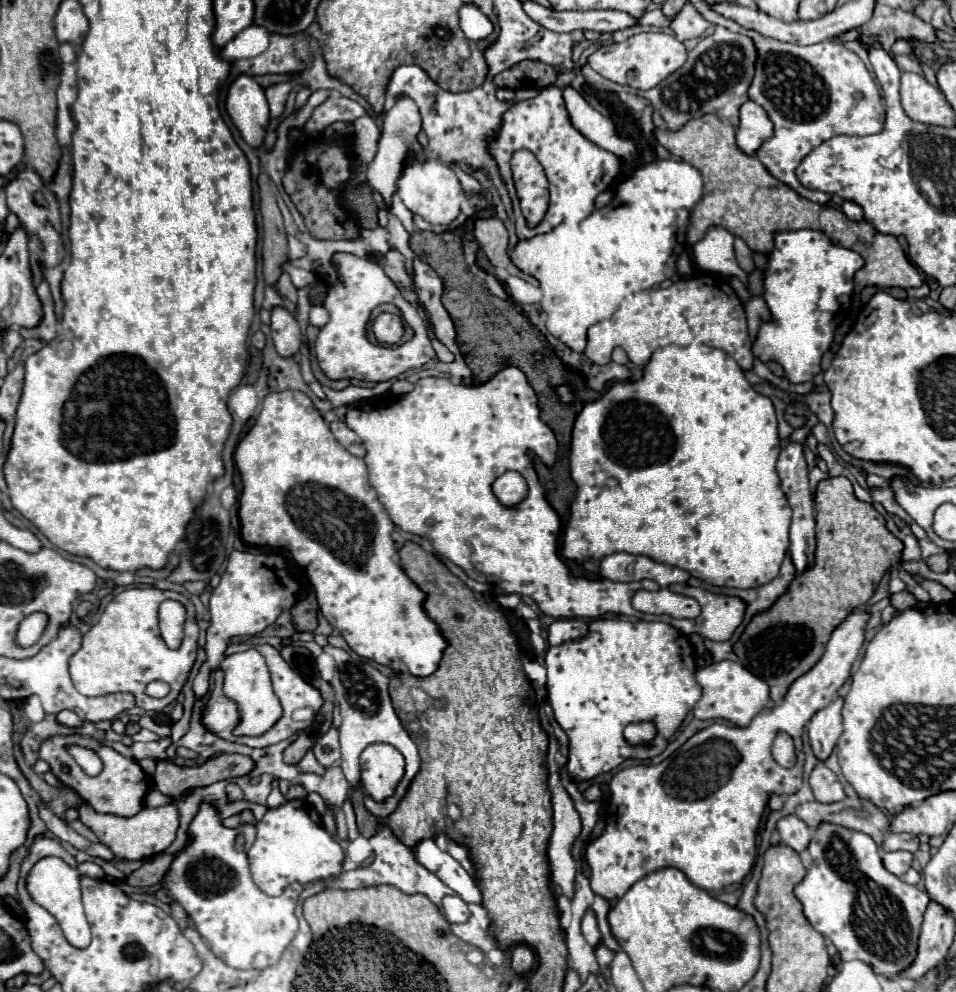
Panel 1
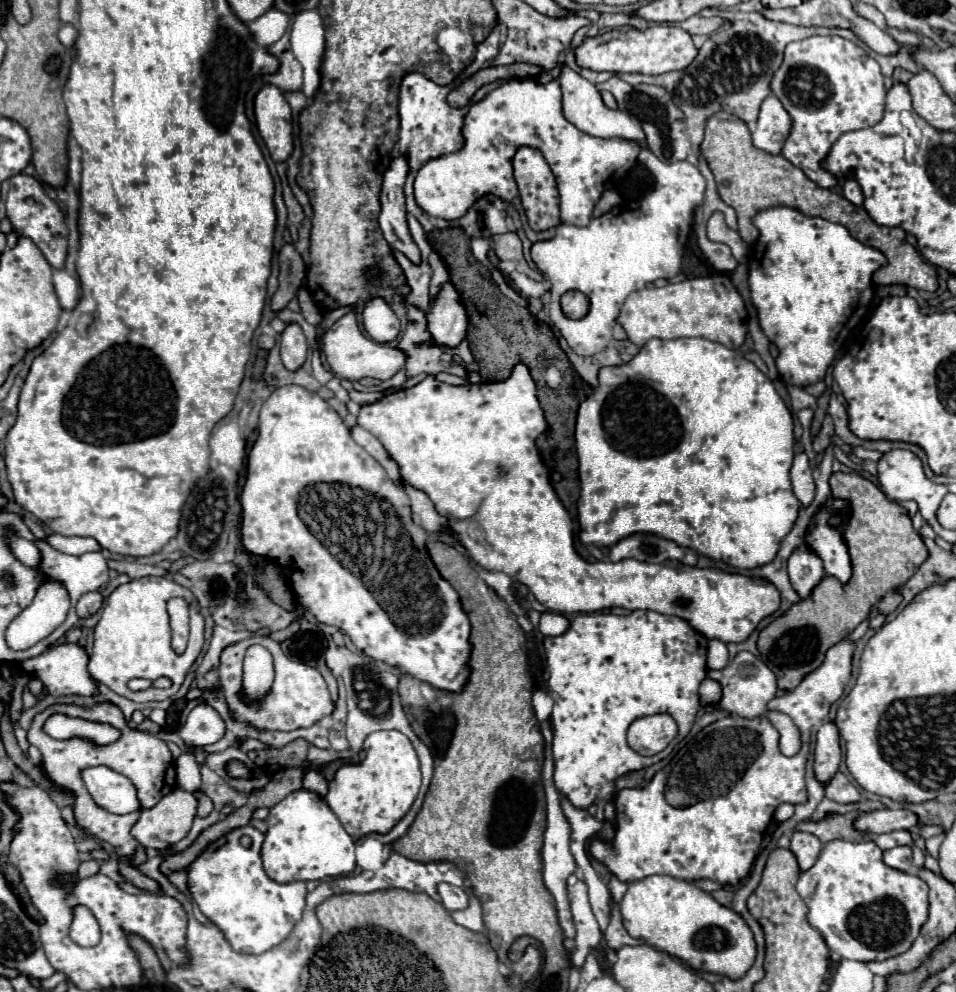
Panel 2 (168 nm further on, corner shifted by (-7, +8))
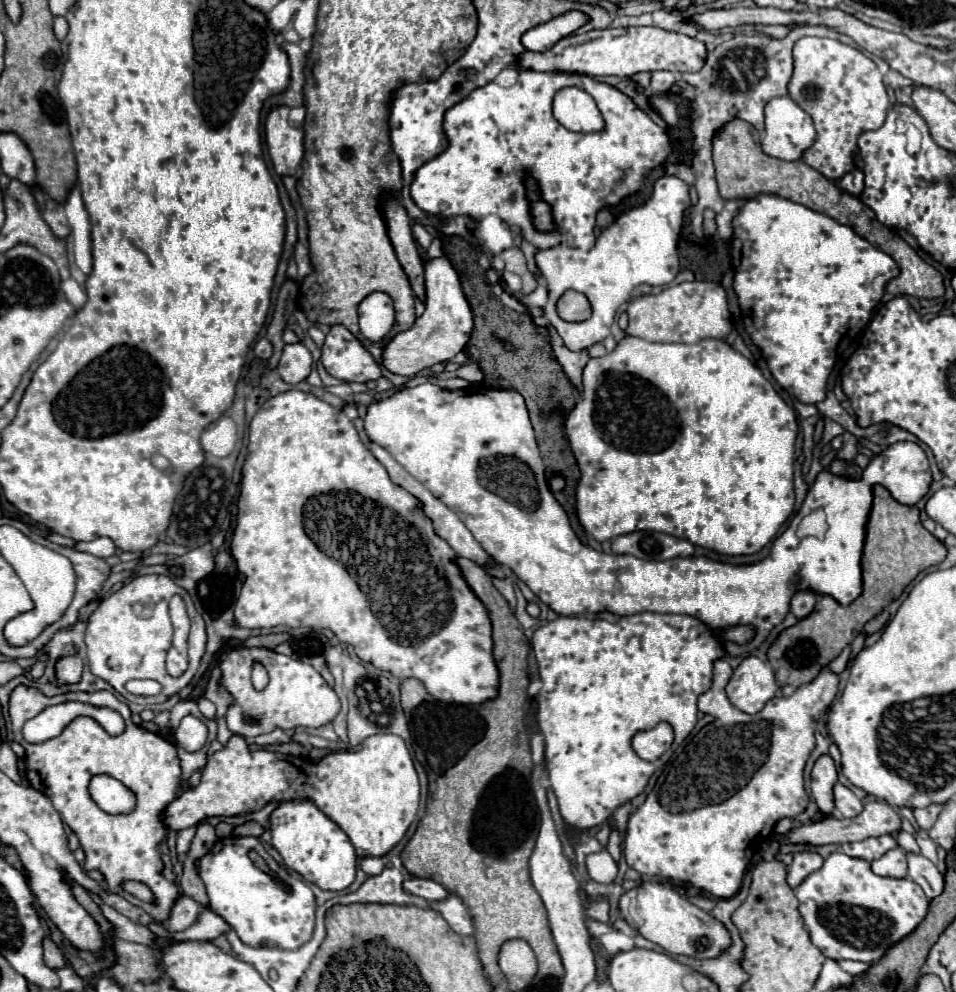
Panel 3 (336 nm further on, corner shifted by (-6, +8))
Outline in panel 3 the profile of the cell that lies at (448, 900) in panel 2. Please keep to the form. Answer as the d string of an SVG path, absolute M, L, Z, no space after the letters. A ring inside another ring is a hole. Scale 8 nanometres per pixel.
M411 878L403 884L403 888L411 894L417 894L417 896L423 896L427 900L435 900L435 902L441 902L441 900L447 900L449 892L435 880L423 880L423 878Z

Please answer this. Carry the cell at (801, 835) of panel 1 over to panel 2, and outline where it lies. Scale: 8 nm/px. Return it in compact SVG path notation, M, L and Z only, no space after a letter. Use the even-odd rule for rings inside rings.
M794 832L792 834L790 850L794 852L802 872L806 872L808 868L812 868L812 864L816 864L818 856L822 852L822 846L824 844L816 836L812 836L812 834L806 834L806 832Z

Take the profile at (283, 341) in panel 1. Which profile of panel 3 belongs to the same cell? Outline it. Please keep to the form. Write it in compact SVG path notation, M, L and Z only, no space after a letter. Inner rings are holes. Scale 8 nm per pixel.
M287 344L283 348L283 354L281 354L281 360L279 360L279 366L277 366L277 372L281 374L281 378L289 384L297 384L301 380L305 380L311 372L311 352L301 344Z

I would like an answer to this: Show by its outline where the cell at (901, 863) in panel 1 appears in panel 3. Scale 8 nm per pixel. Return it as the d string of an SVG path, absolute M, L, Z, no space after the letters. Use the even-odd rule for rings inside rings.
M893 848L871 864L873 872L889 878L905 878L907 876L907 856L903 848Z

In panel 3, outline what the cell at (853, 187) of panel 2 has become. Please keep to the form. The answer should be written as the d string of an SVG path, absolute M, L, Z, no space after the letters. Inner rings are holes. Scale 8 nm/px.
M851 170L839 180L839 188L845 190L851 196L859 196L863 190L863 172L861 170Z

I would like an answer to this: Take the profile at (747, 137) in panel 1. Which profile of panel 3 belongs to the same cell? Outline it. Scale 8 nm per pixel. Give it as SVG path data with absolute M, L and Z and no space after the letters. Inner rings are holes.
M779 96L765 106L765 134L761 148L781 160L799 160L803 150L815 142L811 116L787 96Z

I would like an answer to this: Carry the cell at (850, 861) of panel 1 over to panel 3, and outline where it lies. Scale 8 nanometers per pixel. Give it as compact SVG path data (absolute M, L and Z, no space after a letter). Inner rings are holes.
M833 852L829 858L825 858L825 864L809 874L797 888L795 896L799 900L799 912L805 920L805 926L809 930L811 942L833 960L861 960L861 962L879 962L885 952L891 948L891 944L899 942L901 938L909 936L927 916L929 900L925 892L907 878L887 878L877 876L871 870L871 862L863 858L853 858L843 852ZM873 912L877 914L877 924L873 928Z

